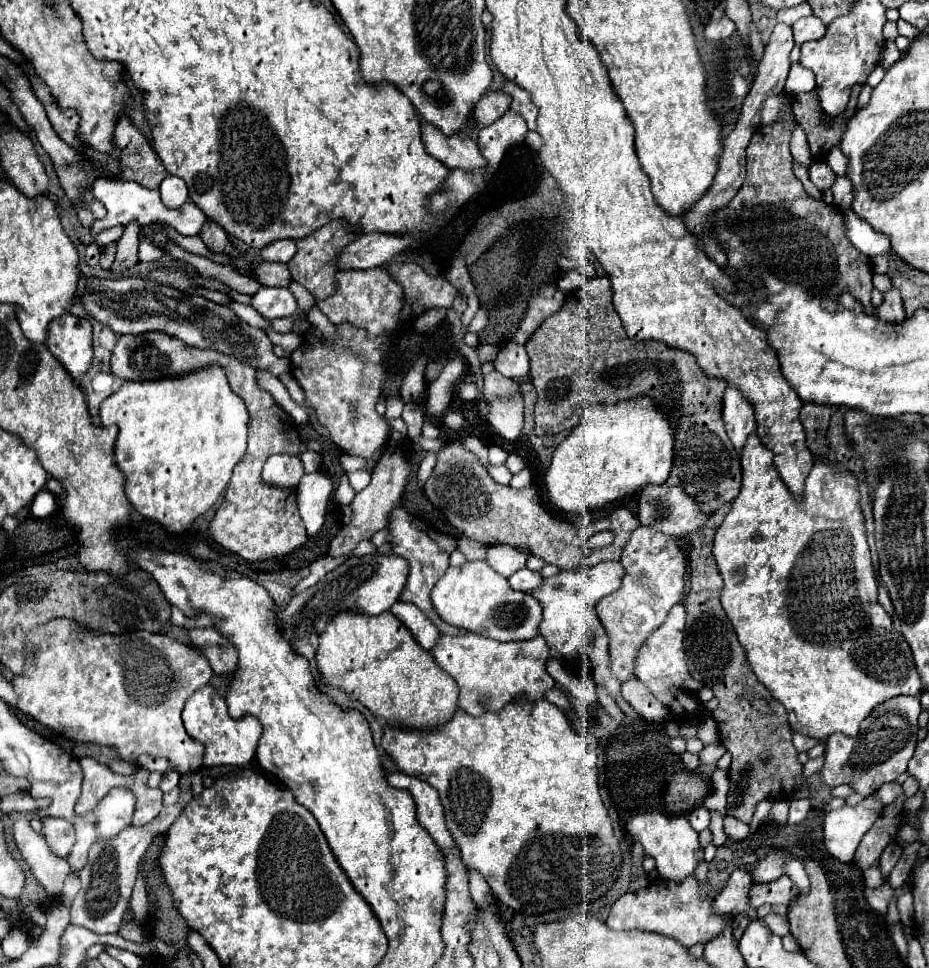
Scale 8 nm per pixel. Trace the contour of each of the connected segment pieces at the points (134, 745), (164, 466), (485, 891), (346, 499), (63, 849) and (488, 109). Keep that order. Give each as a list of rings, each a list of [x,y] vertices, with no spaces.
[[[52,619],[26,635],[26,663],[20,675],[14,675],[12,687],[18,695],[18,709],[60,737],[74,743],[94,743],[112,747],[120,759],[136,763],[140,755],[168,759],[178,773],[190,773],[202,767],[204,745],[186,735],[180,713],[184,701],[212,677],[208,659],[192,647],[174,641],[166,633],[132,631],[124,635],[100,635],[88,631],[72,619]]]
[[[208,367],[208,371],[196,371],[196,375],[184,375],[184,379],[156,379],[156,381],[124,383],[116,393],[112,393],[110,397],[106,397],[102,401],[100,419],[102,419],[104,427],[106,425],[118,425],[118,439],[116,439],[116,445],[114,445],[114,461],[116,461],[116,465],[120,467],[120,471],[126,479],[124,491],[126,491],[126,497],[132,503],[132,507],[138,513],[142,513],[144,517],[148,517],[156,523],[162,523],[166,529],[170,529],[174,533],[180,533],[180,531],[188,529],[198,515],[204,515],[218,501],[220,493],[226,489],[226,485],[232,477],[234,465],[242,459],[242,455],[246,451],[246,433],[248,433],[250,415],[248,415],[246,403],[240,397],[236,397],[236,393],[230,389],[228,379],[224,375],[224,369],[222,367]]]
[[[466,867],[466,871],[468,871],[470,895],[472,895],[474,903],[476,903],[476,905],[480,905],[480,907],[486,907],[484,897],[488,897],[488,895],[492,893],[492,891],[490,891],[490,887],[488,887],[488,883],[484,881],[484,877],[482,877],[478,871],[472,871],[472,869],[468,869],[468,867]]]
[[[342,475],[342,477],[340,477],[340,483],[338,483],[336,491],[334,491],[334,501],[336,501],[338,505],[346,507],[346,505],[352,501],[352,497],[354,497],[354,489],[350,487],[348,477],[346,477],[346,475]]]
[[[48,817],[44,819],[44,837],[58,857],[66,857],[74,843],[74,827],[66,819]]]
[[[490,91],[486,93],[476,105],[474,105],[474,123],[478,129],[486,127],[488,123],[494,123],[496,119],[500,119],[500,115],[504,115],[510,107],[510,97],[504,95],[502,91]]]

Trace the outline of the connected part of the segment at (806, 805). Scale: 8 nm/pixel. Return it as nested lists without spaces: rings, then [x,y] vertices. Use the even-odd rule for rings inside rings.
[[[794,799],[794,801],[790,801],[790,815],[788,815],[788,823],[792,823],[792,825],[800,823],[802,819],[806,819],[806,815],[808,815],[808,811],[810,811],[810,809],[812,809],[810,799]]]

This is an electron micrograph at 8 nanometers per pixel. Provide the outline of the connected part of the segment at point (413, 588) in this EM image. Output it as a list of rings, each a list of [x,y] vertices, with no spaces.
[[[396,507],[390,515],[390,535],[388,535],[388,541],[392,543],[394,547],[394,553],[396,555],[402,555],[404,559],[408,559],[410,563],[410,575],[408,575],[408,583],[400,595],[400,601],[410,601],[414,603],[416,607],[420,607],[420,611],[424,611],[424,615],[428,615],[428,619],[432,619],[432,623],[436,623],[436,627],[440,627],[442,633],[448,633],[448,635],[468,635],[470,631],[464,631],[460,627],[452,627],[448,623],[444,623],[436,613],[434,613],[434,607],[432,607],[432,601],[430,601],[430,591],[434,587],[434,583],[446,573],[448,569],[448,553],[440,551],[438,545],[424,533],[424,531],[418,531],[412,523],[410,523],[410,517],[406,513],[406,509],[402,507]]]

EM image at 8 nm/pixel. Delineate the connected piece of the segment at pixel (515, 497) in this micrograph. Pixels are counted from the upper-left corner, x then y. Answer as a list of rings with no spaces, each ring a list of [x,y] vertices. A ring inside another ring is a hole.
[[[448,443],[436,459],[436,467],[424,485],[428,501],[438,507],[446,519],[464,537],[474,539],[482,545],[516,545],[528,549],[532,555],[542,557],[546,563],[560,567],[562,571],[576,571],[582,567],[594,567],[602,561],[618,561],[632,531],[640,527],[640,521],[626,507],[618,507],[612,513],[590,521],[590,523],[570,523],[554,519],[542,505],[534,485],[512,489],[498,485],[488,471],[480,465],[476,455],[464,449],[460,443]],[[598,531],[612,531],[614,541],[602,549],[590,551],[588,539]]]

